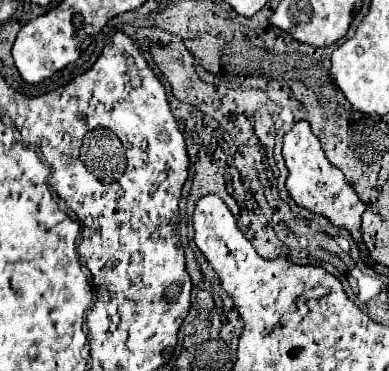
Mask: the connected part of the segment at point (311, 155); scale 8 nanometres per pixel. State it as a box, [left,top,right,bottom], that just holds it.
[282,121,368,257]

